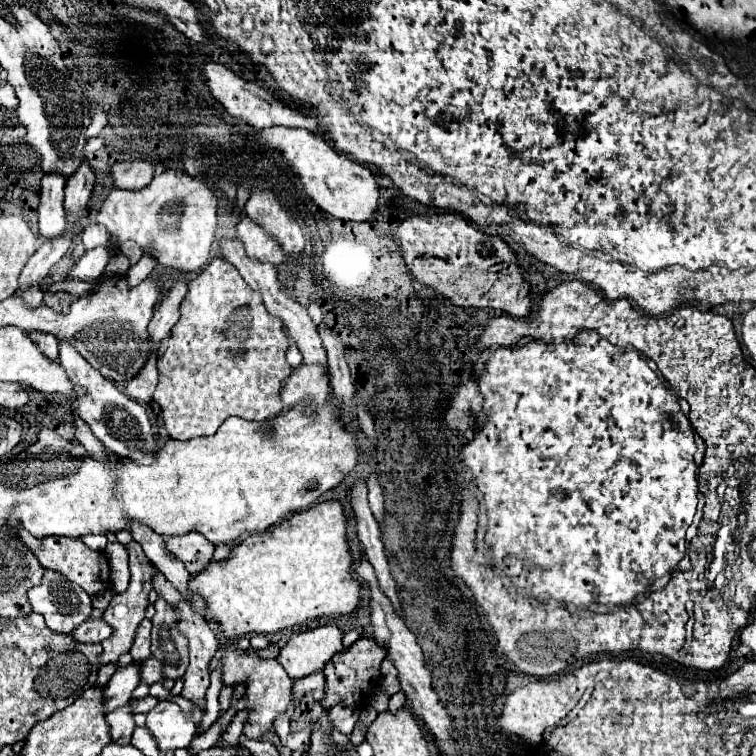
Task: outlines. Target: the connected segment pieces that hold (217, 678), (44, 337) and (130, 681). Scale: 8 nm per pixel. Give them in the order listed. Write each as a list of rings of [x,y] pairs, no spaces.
[[[211,671],[211,685],[209,685],[205,698],[206,710],[201,719],[201,729],[205,732],[221,715],[218,698],[222,685],[221,672]]]
[[[27,333],[27,335],[29,335],[29,339],[41,349],[41,353],[43,353],[45,357],[49,357],[51,361],[57,359],[59,343],[57,343],[57,339],[55,339],[53,335],[49,335],[49,333]]]
[[[133,661],[129,667],[121,667],[113,673],[113,677],[109,679],[109,683],[105,685],[105,701],[103,701],[103,709],[105,713],[111,713],[119,707],[123,707],[129,699],[131,699],[131,691],[139,685],[137,681],[137,661]]]

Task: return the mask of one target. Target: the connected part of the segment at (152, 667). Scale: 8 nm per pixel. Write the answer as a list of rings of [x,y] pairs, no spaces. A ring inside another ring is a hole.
[[[149,657],[141,663],[141,683],[155,683],[155,681],[161,681],[161,661],[157,661],[155,657]]]

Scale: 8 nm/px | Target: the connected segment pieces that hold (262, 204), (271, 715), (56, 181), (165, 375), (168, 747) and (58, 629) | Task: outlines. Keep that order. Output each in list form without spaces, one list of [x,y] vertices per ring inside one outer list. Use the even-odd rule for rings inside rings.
[[[255,189],[245,205],[245,213],[281,245],[283,253],[289,253],[293,261],[301,261],[305,237],[297,221],[291,219],[285,213],[285,209],[277,203],[275,195]]]
[[[225,651],[217,667],[223,669],[225,685],[237,685],[241,681],[247,683],[247,707],[253,709],[253,713],[243,727],[243,735],[261,741],[267,731],[273,731],[273,719],[291,707],[291,677],[275,659],[259,659],[247,651]]]
[[[57,173],[45,175],[41,181],[39,191],[39,235],[43,241],[59,239],[63,237],[67,225],[65,225],[65,211],[63,211],[63,187],[65,179]]]
[[[213,259],[209,267],[205,267],[189,283],[187,297],[181,303],[181,317],[171,329],[171,339],[165,353],[157,361],[159,385],[153,397],[161,407],[165,431],[169,437],[187,441],[201,435],[213,435],[229,415],[237,415],[249,421],[265,421],[275,417],[283,409],[281,385],[291,375],[291,367],[285,361],[285,351],[287,335],[283,323],[267,313],[261,295],[249,289],[245,279],[241,279],[231,263]]]
[[[159,701],[149,713],[145,727],[151,731],[159,751],[165,755],[179,747],[187,747],[195,737],[195,723],[183,715],[173,701]]]
[[[45,569],[45,575],[41,579],[41,583],[37,587],[31,587],[27,591],[27,599],[31,603],[31,609],[41,613],[45,617],[45,623],[49,629],[53,629],[55,633],[69,633],[73,631],[77,625],[81,625],[89,613],[91,613],[91,597],[75,583],[71,583],[69,579],[61,577],[61,573]]]

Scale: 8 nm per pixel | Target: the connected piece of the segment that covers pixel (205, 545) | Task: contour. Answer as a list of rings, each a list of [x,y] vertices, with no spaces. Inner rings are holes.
[[[185,533],[185,535],[169,535],[165,537],[167,551],[179,559],[189,573],[199,573],[211,561],[215,545],[209,543],[201,533]]]

